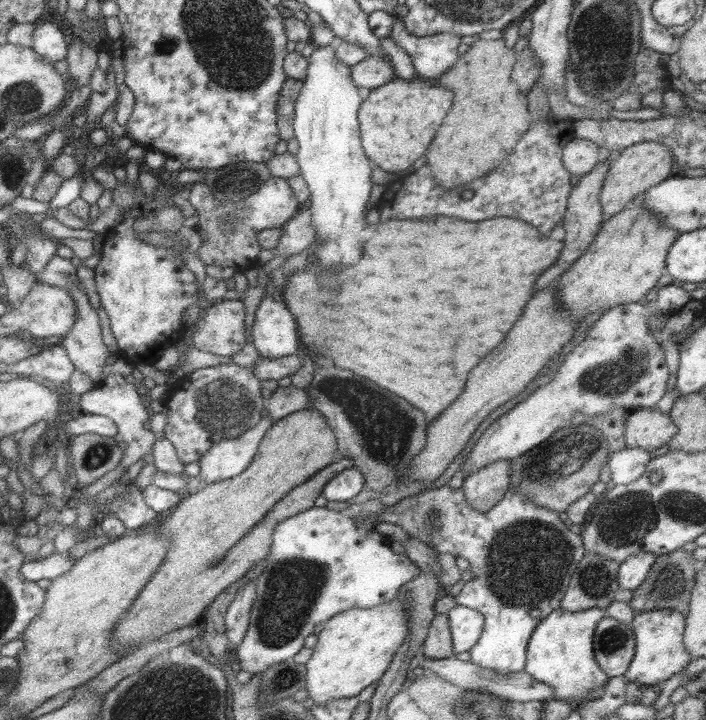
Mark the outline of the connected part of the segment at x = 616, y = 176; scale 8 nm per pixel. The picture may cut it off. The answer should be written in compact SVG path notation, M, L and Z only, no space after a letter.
M643 141L617 152L616 159L608 164L607 172L598 194L598 202L602 208L603 217L608 219L618 214L631 202L632 196L669 177L672 161L671 150L667 146L655 142Z

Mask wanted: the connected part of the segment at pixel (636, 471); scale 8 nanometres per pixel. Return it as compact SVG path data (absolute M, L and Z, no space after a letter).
M623 447L612 452L606 462L610 472L610 485L629 484L636 478L642 478L646 475L645 466L650 458L649 452L639 447Z

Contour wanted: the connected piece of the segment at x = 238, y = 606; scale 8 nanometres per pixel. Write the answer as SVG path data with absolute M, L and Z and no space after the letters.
M255 579L249 580L241 588L237 588L235 598L225 612L224 634L229 643L230 653L242 642L243 636L246 634L249 611L251 611L251 602L253 602L253 591L255 591Z

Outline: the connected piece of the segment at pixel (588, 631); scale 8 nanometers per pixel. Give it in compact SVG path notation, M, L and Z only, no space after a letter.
M561 607L551 612L546 618L543 618L537 624L531 634L531 638L527 641L526 646L526 663L523 670L530 674L535 680L551 686L551 694L554 699L565 700L565 702L578 703L579 699L585 701L583 696L587 696L587 692L601 688L608 681L608 676L597 666L594 659L594 650L592 639L597 622L606 615L605 609L597 607L587 608L581 612L565 612Z

